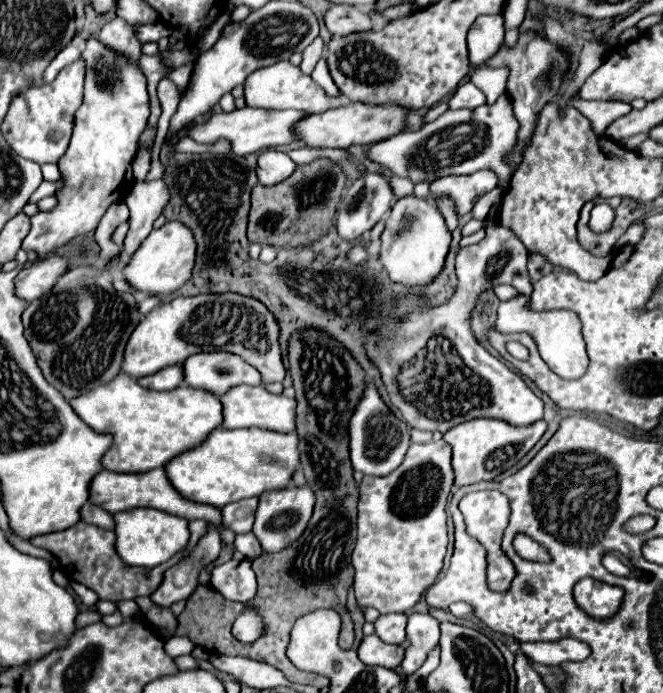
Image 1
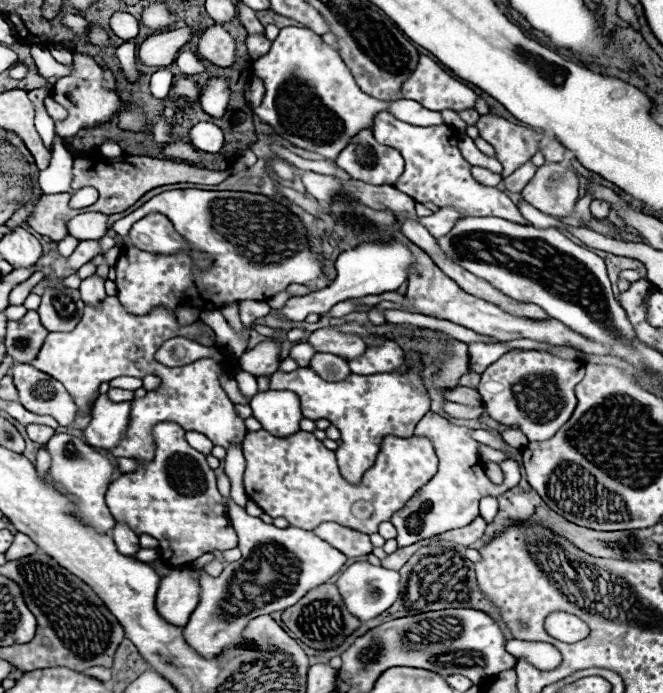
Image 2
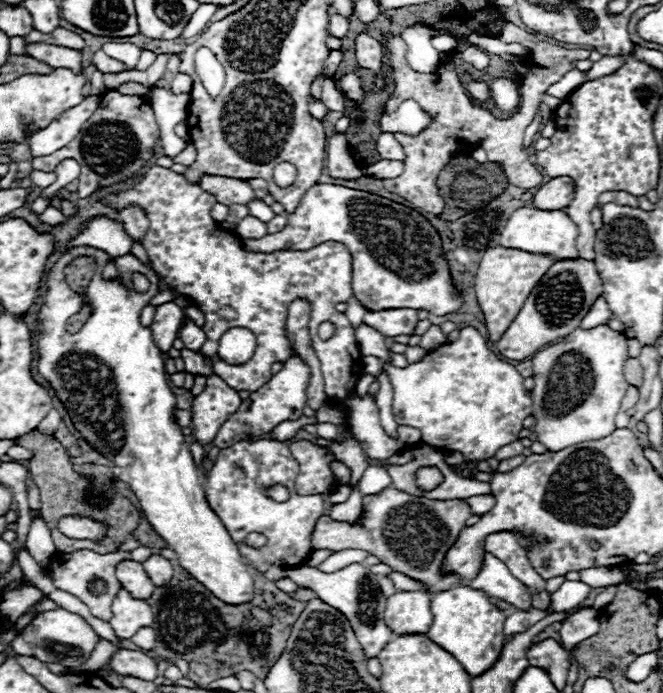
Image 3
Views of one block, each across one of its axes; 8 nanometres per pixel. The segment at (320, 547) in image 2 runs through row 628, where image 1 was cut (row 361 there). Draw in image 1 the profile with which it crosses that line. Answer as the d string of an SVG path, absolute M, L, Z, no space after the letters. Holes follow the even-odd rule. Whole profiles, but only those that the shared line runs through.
M228 352L196 354L184 360L184 382L192 388L204 388L216 396L222 396L240 384L260 384L260 374L246 364L240 356Z

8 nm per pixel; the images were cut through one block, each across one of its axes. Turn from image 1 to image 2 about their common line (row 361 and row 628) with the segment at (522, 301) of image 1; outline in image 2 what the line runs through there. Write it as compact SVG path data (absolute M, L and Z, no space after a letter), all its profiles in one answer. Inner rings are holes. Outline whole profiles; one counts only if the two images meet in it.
M552 612L546 616L546 630L554 630L554 638L560 642L578 642L588 636L588 626L574 614Z

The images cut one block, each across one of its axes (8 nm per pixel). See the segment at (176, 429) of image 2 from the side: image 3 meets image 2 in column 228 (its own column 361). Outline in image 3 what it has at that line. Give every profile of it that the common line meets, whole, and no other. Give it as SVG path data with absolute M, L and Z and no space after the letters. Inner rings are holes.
M386 488L380 494L364 496L364 520L356 526L334 522L324 516L318 518L312 532L312 550L346 550L360 548L380 558L382 564L392 566L396 572L410 574L420 582L428 582L430 594L452 588L458 582L456 576L440 576L440 564L446 550L456 542L464 522L472 516L464 506L464 500L428 500L420 496L400 494L400 490Z

